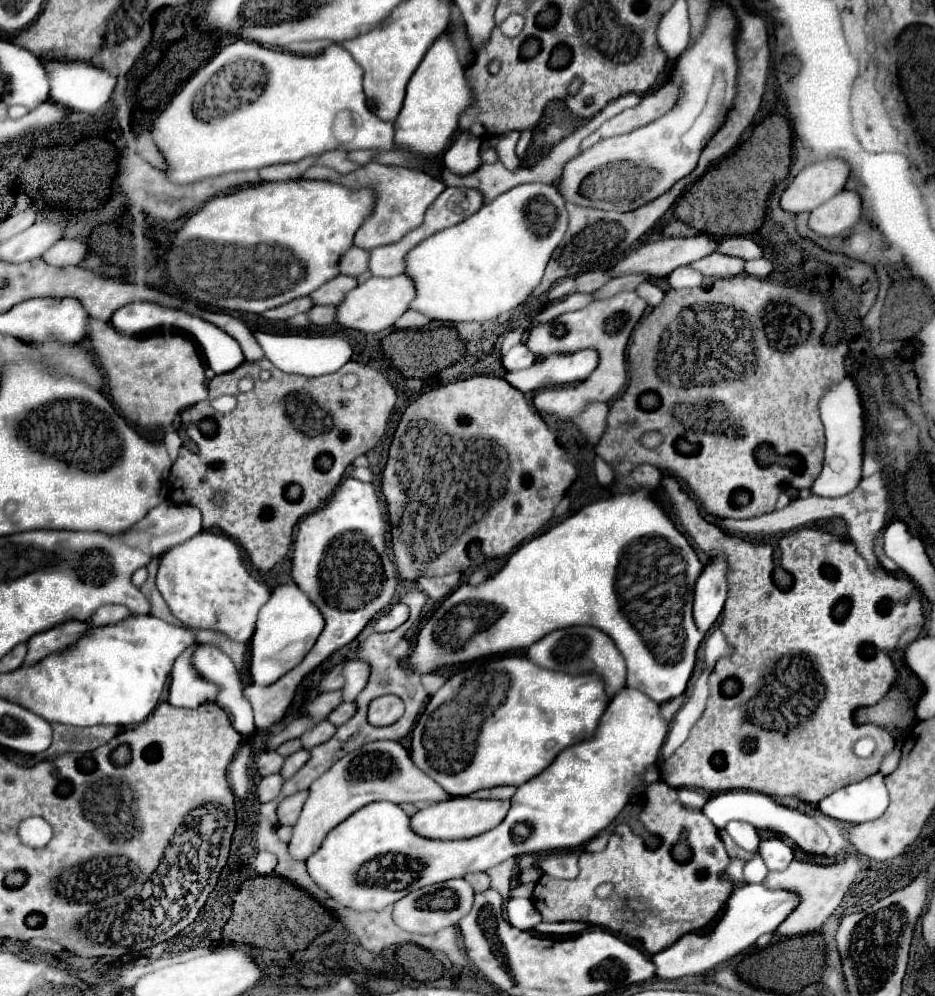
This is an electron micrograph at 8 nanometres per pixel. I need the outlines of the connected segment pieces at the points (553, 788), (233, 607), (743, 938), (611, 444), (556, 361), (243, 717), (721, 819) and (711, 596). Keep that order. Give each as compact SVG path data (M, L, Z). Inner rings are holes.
M623 688L609 702L591 740L583 740L579 744L573 744L571 748L565 748L549 768L545 768L539 776L517 788L515 796L511 798L511 808L497 828L469 840L427 840L411 830L409 816L397 804L379 800L375 804L363 806L343 824L337 824L325 836L321 848L307 860L307 872L311 874L315 884L319 884L319 888L327 892L333 900L337 900L341 906L365 912L383 910L385 906L395 904L409 892L419 890L423 886L445 882L451 878L463 878L467 872L485 872L511 856L523 856L541 850L579 848L583 842L589 842L601 830L605 830L623 810L631 792L639 784L639 778L645 768L657 762L667 730L669 724L661 716L659 704L655 704L643 692Z
M201 532L171 548L159 560L157 588L173 616L195 630L215 630L235 642L249 642L259 608L269 600L269 586L249 574L237 542L229 536Z
M743 884L737 888L741 888L741 902L739 904L731 902L725 914L721 916L721 920L709 932L683 934L675 944L671 944L669 948L653 956L659 978L675 980L681 976L705 974L717 968L719 964L731 960L739 952L751 948L761 934L773 932L789 916L789 912L799 904L797 896L787 890L767 890L761 884Z
M739 274L727 280L715 280L711 288L693 288L693 290L669 290L659 306L655 306L635 328L631 334L631 344L629 344L629 388L625 394L621 394L619 400L615 400L609 408L607 416L607 428L595 446L595 452L609 464L613 466L615 480L623 480L629 476L629 472L639 466L639 464L653 464L661 472L671 472L679 480L683 480L689 490L695 494L695 498L703 504L705 512L719 516L719 518L755 518L761 514L767 514L775 510L775 504L767 504L767 500L777 500L781 494L781 482L791 484L791 488L801 490L809 488L813 480L819 476L823 468L823 452L825 452L825 434L823 434L823 424L819 418L819 400L823 398L823 392L831 388L831 384L839 384L839 380L845 378L845 360L847 354L847 344L839 346L825 346L821 342L821 336L827 326L827 316L825 316L825 306L817 294L807 294L799 292L795 288L787 288L781 284L775 284L771 280L759 280L749 274ZM647 428L661 432L663 444L649 450L641 444L641 436L647 432Z
M581 350L573 354L555 354L535 360L533 366L507 372L505 380L521 392L533 392L545 384L571 384L585 380L597 368L599 356L595 350Z
M201 644L195 650L193 664L205 680L219 684L221 692L217 696L217 704L229 714L233 728L245 738L253 736L255 724L253 724L251 704L243 696L243 684L231 658L215 646Z
M739 790L739 792L725 792L725 794L717 794L711 796L707 800L707 804L701 808L701 812L717 826L717 828L725 828L727 822L731 820L743 820L753 824L757 830L761 832L775 832L781 836L787 836L789 840L793 840L801 850L809 854L822 855L829 848L829 836L827 832L821 832L821 826L805 812L797 810L797 808L789 808L779 804L773 796L761 794L761 792L749 792L749 790Z
M727 558L711 560L699 574L693 596L693 618L705 634L723 610L727 598Z

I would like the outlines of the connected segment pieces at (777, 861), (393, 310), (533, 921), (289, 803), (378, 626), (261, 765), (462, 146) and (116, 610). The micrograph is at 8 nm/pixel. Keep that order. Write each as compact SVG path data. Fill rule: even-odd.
M763 840L759 844L761 858L769 870L785 870L793 862L793 850L783 840Z
M405 274L393 276L393 278L369 278L367 282L355 286L351 292L347 292L343 302L337 304L335 322L343 328L377 334L381 330L391 328L395 324L395 320L403 312L407 312L409 302L413 298L415 298L415 288L413 288L413 282Z
M509 898L505 908L507 908L509 924L513 924L515 928L533 930L541 922L541 914L537 910L533 910L531 900L527 900L527 898Z
M297 792L293 796L287 796L283 802L279 802L279 808L277 808L279 824L293 826L299 818L299 812L301 812L305 800L307 800L307 792Z
M395 604L395 606L391 606L391 610L389 610L387 614L383 614L383 616L375 622L373 630L375 630L375 632L395 630L395 628L399 628L407 618L409 618L409 608L407 608L405 604Z
M263 752L257 758L257 770L261 776L269 776L269 774L277 774L279 768L283 766L283 756L279 756L277 752Z
M461 132L453 146L445 152L443 164L445 168L451 168L451 172L459 172L459 176L467 176L467 172L475 172L479 168L481 158L479 158L479 148L481 140L477 136L471 136L469 132Z
M107 604L105 608L97 608L91 618L93 618L93 626L105 626L105 624L121 622L121 620L125 620L129 616L131 616L129 608L119 606L119 604Z

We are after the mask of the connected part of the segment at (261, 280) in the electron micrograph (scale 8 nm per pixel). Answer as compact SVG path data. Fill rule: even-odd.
M325 180L261 182L225 196L215 196L193 212L175 234L173 246L165 256L167 278L177 290L203 304L219 310L261 314L295 298L309 296L321 284L335 278L339 274L339 258L353 246L353 236L371 214L373 204L375 196L369 188L349 190Z

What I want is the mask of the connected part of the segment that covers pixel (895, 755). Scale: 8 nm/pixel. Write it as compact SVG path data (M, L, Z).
M893 750L885 760L883 760L883 764L881 764L881 774L883 776L887 776L887 774L891 774L895 768L897 768L897 764L899 764L899 758L901 758L901 752L899 750Z

